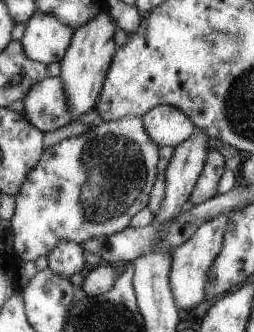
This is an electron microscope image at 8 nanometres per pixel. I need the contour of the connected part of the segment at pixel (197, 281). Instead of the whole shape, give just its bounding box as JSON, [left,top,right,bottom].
[169,212,229,311]

